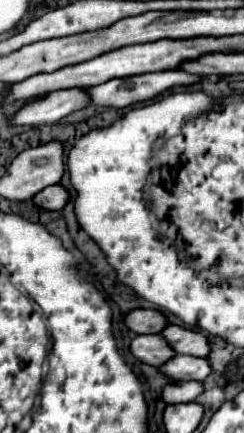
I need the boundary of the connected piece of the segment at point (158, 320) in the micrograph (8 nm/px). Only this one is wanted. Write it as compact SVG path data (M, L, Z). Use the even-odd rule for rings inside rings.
M133 309L125 315L125 327L133 329L133 333L159 333L167 325L165 317L159 311L151 309Z

